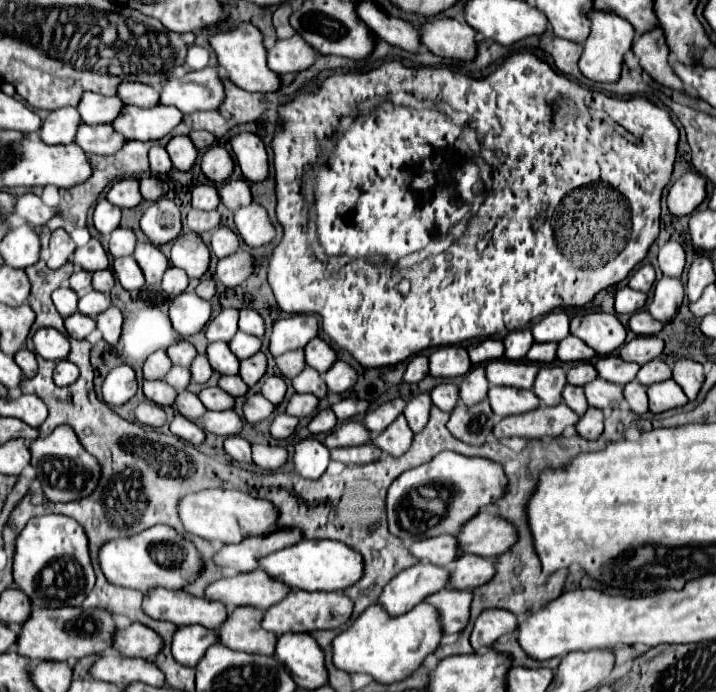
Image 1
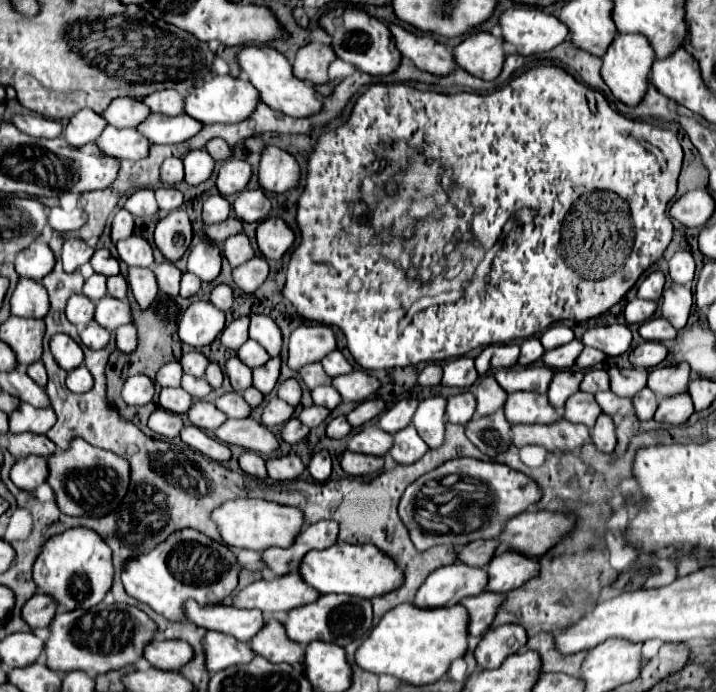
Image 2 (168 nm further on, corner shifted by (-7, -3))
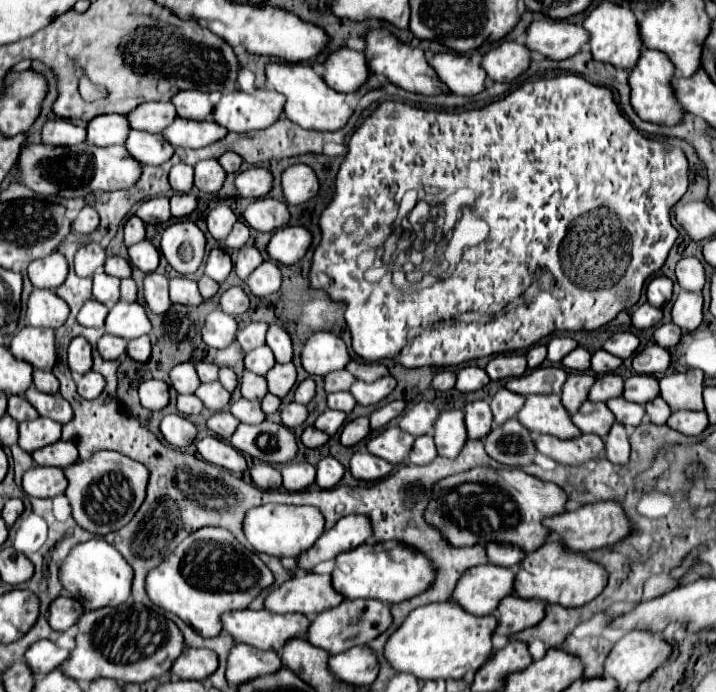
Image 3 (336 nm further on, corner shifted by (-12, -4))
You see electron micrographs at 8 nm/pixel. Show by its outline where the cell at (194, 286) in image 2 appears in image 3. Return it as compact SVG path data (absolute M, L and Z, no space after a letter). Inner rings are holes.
M202 276L200 282L198 282L198 288L200 288L200 294L202 294L204 298L212 298L212 296L218 292L220 284L214 282L214 280L208 278L208 276Z

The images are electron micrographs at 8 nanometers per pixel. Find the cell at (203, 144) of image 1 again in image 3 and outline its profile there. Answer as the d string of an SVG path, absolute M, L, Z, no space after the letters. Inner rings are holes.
M228 152L228 154L220 156L218 162L222 164L222 168L224 168L228 174L236 174L236 172L242 168L242 164L244 164L244 160L242 160L238 154L234 154L234 152Z

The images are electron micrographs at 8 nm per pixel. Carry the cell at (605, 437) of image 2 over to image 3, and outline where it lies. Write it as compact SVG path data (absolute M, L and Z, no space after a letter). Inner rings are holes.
M614 424L610 434L604 438L606 444L606 458L612 464L628 464L628 456L630 456L630 442L628 442L628 434L624 430L622 424Z

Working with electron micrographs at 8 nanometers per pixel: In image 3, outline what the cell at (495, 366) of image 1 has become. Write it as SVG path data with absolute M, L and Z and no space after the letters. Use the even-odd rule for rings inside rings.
M550 366L550 368L534 368L520 378L510 378L506 388L510 392L528 396L528 394L562 394L562 384L566 382L566 370Z

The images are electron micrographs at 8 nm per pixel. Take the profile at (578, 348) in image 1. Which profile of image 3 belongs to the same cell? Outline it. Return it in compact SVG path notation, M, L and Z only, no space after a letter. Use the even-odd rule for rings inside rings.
M598 350L594 356L592 356L592 372L596 374L610 374L614 372L618 366L622 364L622 360L618 356L612 356L610 352L606 350Z

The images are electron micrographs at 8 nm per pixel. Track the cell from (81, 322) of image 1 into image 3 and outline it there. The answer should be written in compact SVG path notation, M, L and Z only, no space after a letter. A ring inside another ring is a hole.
M104 334L98 342L98 352L104 360L118 360L126 352L126 342L118 336Z

